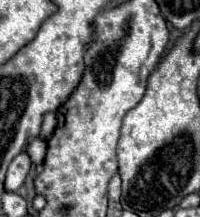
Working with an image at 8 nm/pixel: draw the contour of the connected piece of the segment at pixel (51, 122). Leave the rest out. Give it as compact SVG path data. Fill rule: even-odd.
M46 114L44 116L44 122L42 122L42 132L40 132L40 138L42 140L48 140L54 132L54 126L56 126L56 114Z

